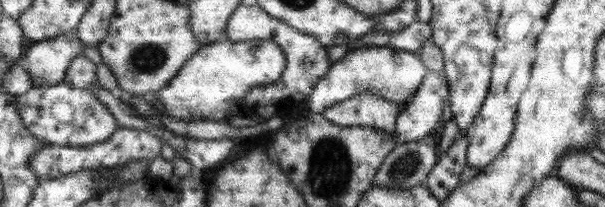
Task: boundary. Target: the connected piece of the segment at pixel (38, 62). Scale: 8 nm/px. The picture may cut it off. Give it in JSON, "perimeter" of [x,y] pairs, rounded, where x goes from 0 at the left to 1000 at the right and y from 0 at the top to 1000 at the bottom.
{"perimeter":[[[121,155],[58,203],[40,290],[55,420],[104,401],[117,295],[136,266],[139,222]]]}

